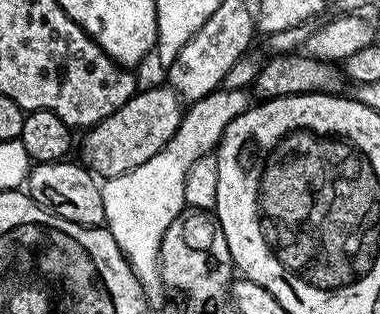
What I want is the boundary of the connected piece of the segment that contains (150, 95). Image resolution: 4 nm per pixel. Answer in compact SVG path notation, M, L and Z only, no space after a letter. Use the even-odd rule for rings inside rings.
M166 85L152 90L140 89L117 112L86 131L83 138L82 165L100 179L116 178L157 156L173 140L185 113L184 103L174 89Z

